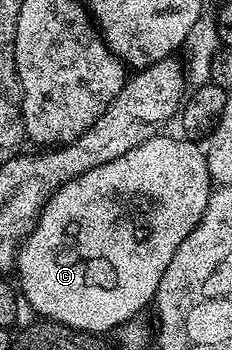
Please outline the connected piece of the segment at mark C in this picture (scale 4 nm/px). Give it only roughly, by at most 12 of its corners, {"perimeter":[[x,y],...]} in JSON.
{"perimeter":[[159,134],[62,184],[18,249],[34,312],[113,333],[210,201]]}

